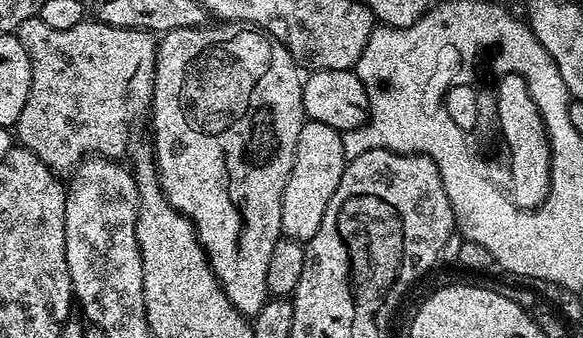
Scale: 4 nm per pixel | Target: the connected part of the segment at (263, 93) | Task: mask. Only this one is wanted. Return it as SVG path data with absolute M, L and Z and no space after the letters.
M222 21L218 27L203 25L200 27L185 27L175 31L167 31L158 39L158 56L156 57L156 73L154 74L154 101L152 116L154 115L154 164L158 166L158 180L166 200L194 224L202 249L206 252L206 260L214 270L222 292L236 305L241 315L253 317L260 313L265 305L268 292L266 277L268 275L268 261L272 258L272 249L276 249L282 233L282 198L284 185L292 173L292 165L296 157L296 145L300 141L300 129L307 122L304 113L304 93L302 92L303 72L298 63L288 53L283 43L277 43L269 35L250 25L239 25L234 21Z

